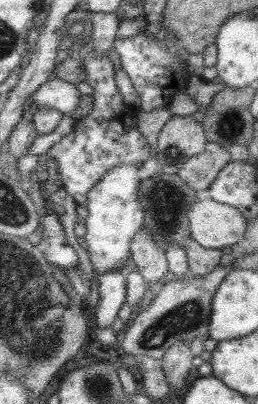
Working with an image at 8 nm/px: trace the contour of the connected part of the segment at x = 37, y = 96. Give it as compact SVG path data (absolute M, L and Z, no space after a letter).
M57 76L42 84L30 98L31 103L36 102L40 107L48 105L64 114L74 112L80 106L80 100L82 92L78 86Z

